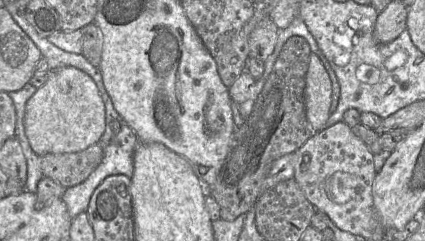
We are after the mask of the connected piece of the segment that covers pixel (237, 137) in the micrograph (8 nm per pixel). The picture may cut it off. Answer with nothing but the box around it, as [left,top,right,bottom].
[205,36,315,221]

